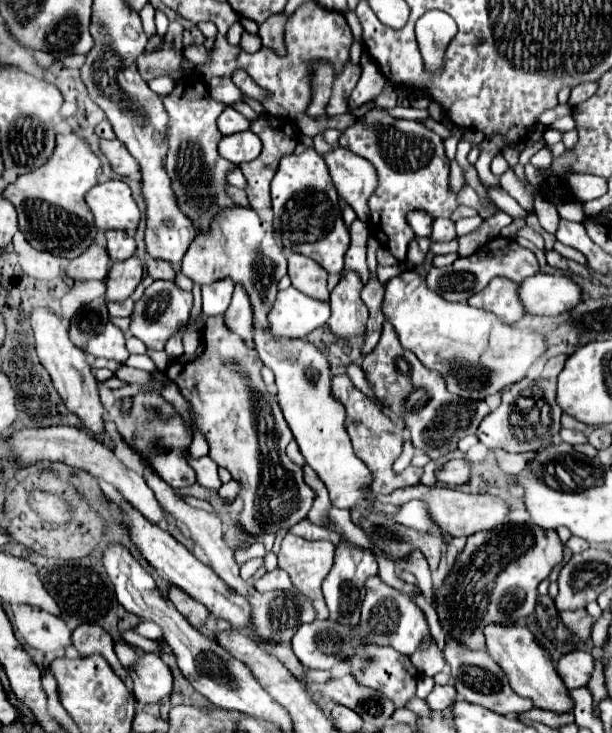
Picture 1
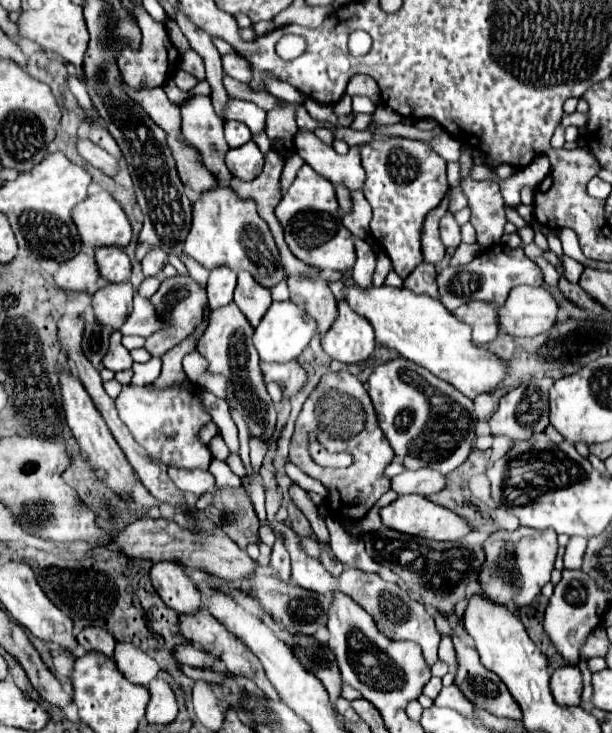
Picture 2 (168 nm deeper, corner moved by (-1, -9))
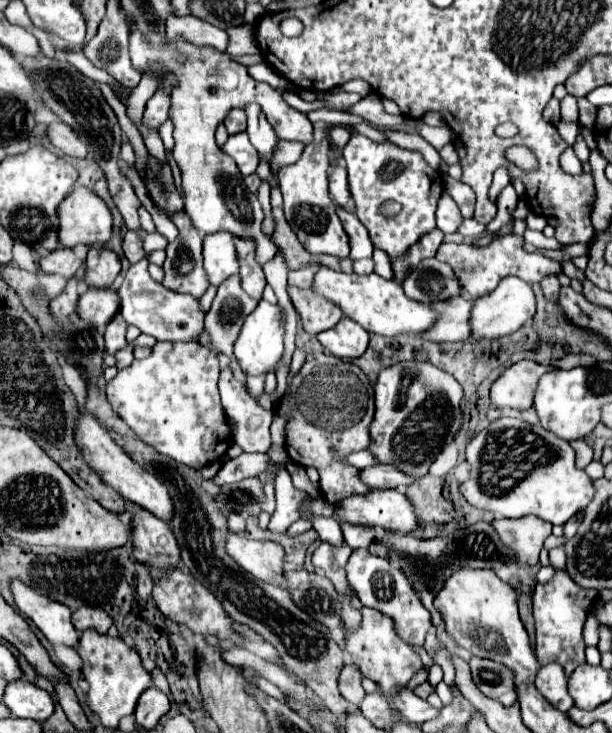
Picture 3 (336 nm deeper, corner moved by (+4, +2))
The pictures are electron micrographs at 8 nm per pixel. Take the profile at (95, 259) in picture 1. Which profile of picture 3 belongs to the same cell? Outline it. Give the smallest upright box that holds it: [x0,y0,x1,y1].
[40,247,82,279]

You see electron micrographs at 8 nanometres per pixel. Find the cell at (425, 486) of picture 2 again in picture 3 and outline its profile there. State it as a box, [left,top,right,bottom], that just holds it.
[360,465,412,489]

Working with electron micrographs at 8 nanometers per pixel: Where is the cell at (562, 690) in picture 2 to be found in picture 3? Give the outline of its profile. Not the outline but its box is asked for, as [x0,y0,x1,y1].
[534,665,574,713]

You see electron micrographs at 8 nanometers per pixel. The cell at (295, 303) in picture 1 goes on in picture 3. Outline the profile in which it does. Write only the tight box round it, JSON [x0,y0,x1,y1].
[234,301,284,375]

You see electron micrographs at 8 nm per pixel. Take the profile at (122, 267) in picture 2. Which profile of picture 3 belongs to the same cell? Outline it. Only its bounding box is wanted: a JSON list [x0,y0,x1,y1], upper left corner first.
[84,245,120,289]

